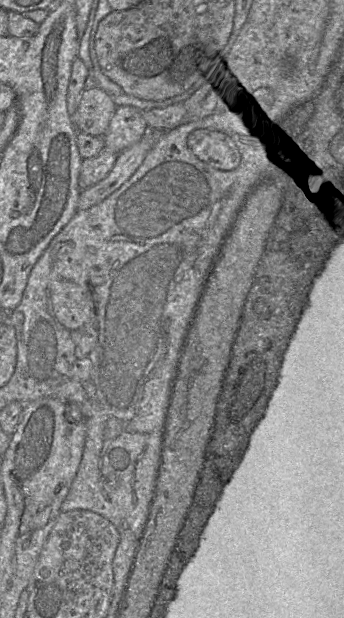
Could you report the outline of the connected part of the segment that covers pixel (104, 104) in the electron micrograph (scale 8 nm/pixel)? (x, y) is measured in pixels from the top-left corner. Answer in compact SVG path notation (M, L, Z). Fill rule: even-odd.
M91 87L83 91L77 110L70 118L78 133L103 137L115 110L115 103L104 90Z

